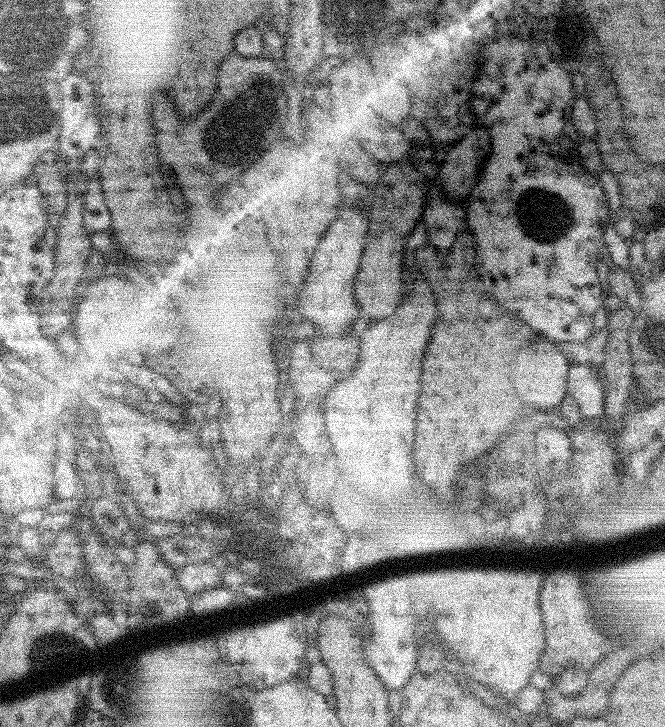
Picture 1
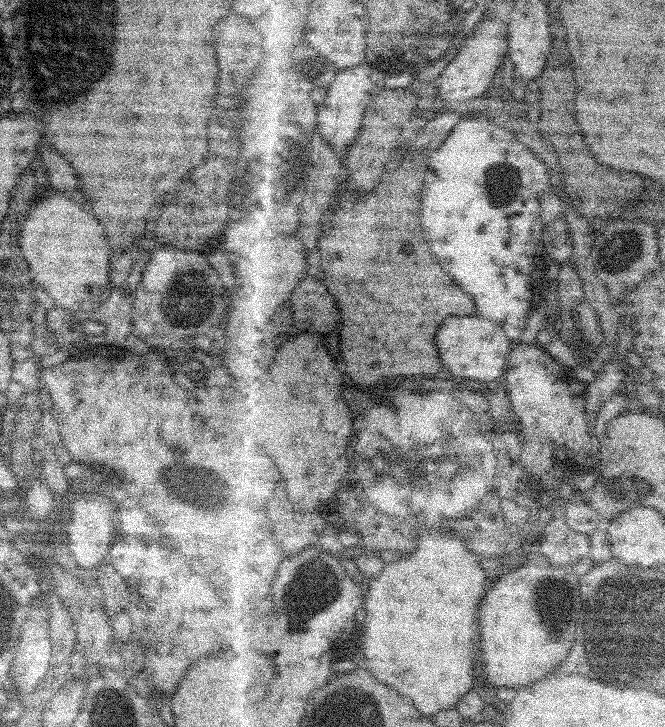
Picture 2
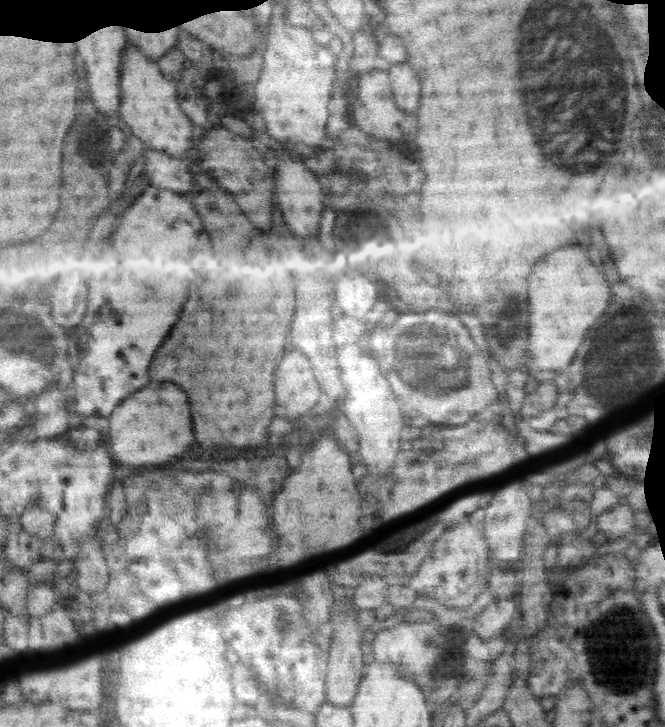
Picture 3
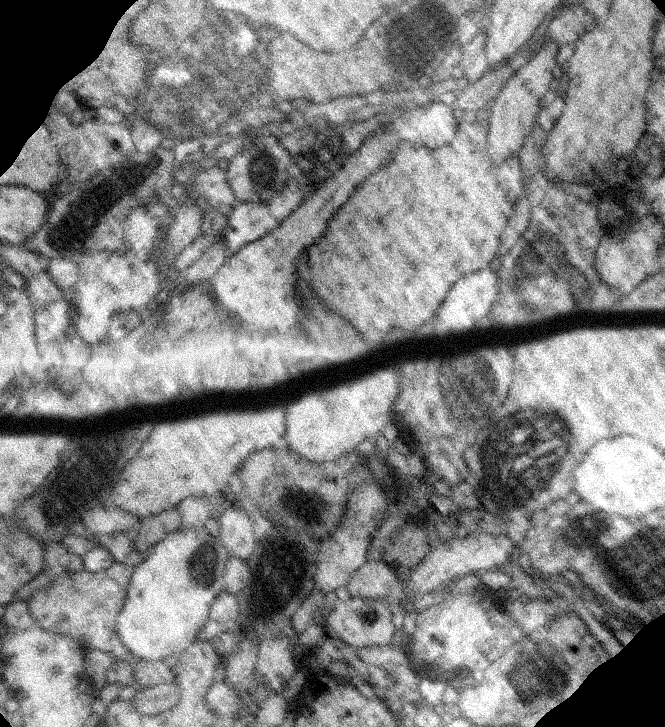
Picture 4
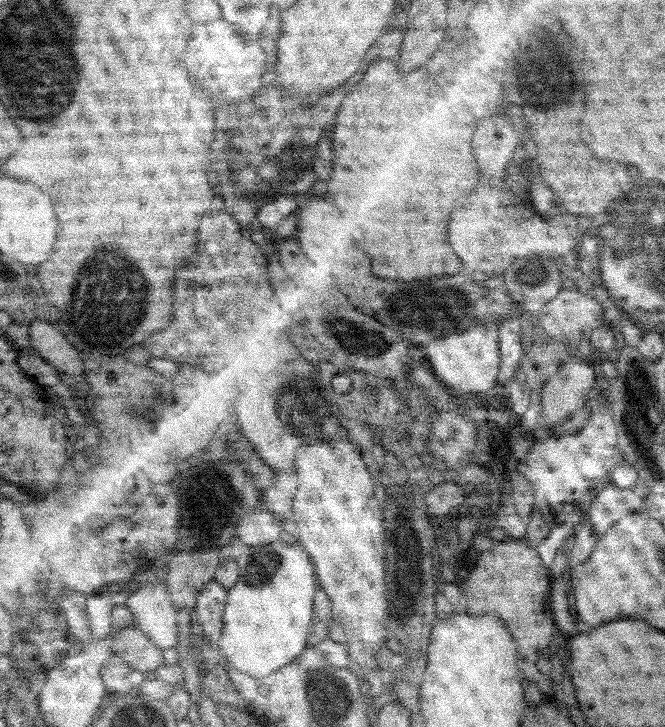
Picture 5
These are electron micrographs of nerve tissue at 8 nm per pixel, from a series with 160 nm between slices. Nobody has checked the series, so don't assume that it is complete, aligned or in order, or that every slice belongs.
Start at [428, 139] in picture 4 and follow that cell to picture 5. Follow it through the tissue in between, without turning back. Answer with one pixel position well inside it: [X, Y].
[483, 97]

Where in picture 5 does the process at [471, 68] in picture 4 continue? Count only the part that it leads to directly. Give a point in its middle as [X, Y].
[487, 24]

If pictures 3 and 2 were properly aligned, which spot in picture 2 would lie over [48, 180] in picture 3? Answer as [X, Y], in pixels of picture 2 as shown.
[589, 113]

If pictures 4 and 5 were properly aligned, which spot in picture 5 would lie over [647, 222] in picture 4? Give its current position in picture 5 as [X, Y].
[247, 31]

